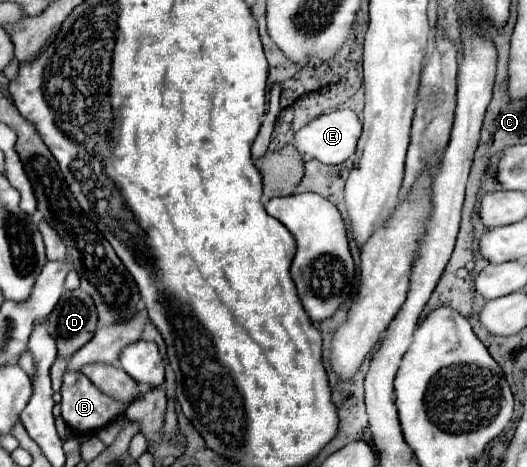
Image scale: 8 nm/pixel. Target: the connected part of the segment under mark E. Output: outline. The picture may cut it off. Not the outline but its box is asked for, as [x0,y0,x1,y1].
[295,110,361,164]

